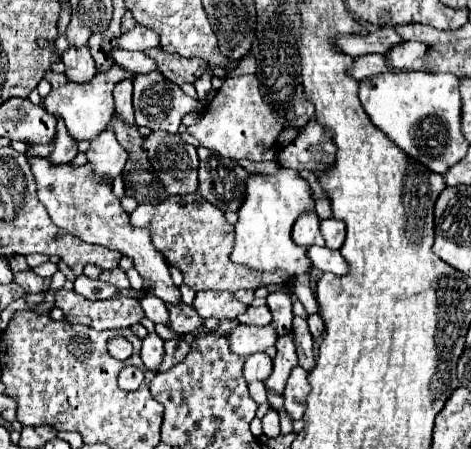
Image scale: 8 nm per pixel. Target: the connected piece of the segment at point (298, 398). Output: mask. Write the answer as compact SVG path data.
M295 367L289 375L289 381L285 385L283 393L283 409L292 417L293 420L303 418L305 413L305 401L311 391L311 385L307 381L307 371L301 367Z

